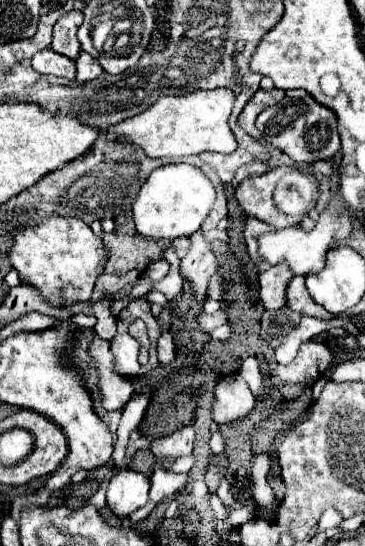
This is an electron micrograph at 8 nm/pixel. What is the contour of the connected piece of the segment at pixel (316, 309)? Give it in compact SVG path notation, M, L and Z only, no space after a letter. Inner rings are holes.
M295 275L287 287L287 307L301 315L311 315L315 319L333 319L331 313L327 313L317 303L313 303L311 295L307 293L305 279L301 275Z

